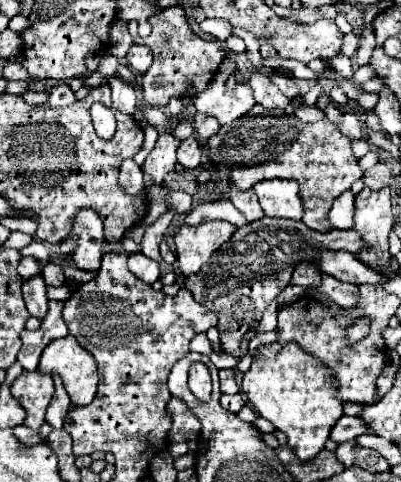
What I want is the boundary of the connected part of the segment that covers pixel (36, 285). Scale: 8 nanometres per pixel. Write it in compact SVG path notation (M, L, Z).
M32 276L32 280L24 280L22 282L22 294L24 294L24 302L26 302L30 314L38 316L38 318L44 318L44 314L48 310L44 278Z

